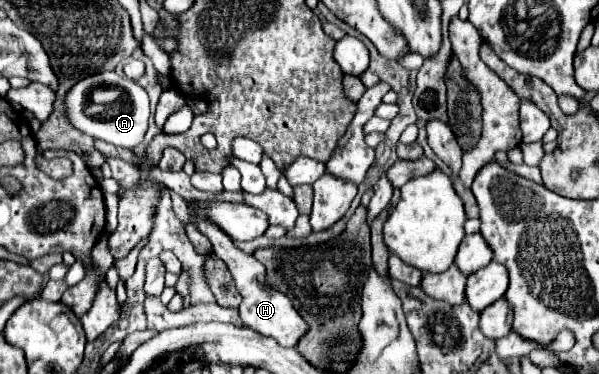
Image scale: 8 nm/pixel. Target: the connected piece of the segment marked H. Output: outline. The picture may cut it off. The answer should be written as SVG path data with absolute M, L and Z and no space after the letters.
M198 218L196 222L196 228L208 236L208 240L212 242L212 248L214 248L214 254L228 266L232 278L234 278L234 284L236 284L236 290L242 294L242 304L240 304L240 318L244 322L244 326L248 326L250 330L262 334L262 336L270 336L274 338L278 344L282 344L284 348L286 346L296 346L298 340L302 338L302 332L306 332L306 322L300 318L300 314L294 310L292 302L278 290L274 288L268 288L264 284L264 266L250 254L244 254L242 250L238 250L234 246L234 242L230 240L230 236L226 236L226 232L222 232L222 228L218 228L216 224L210 224L210 220L206 218Z

